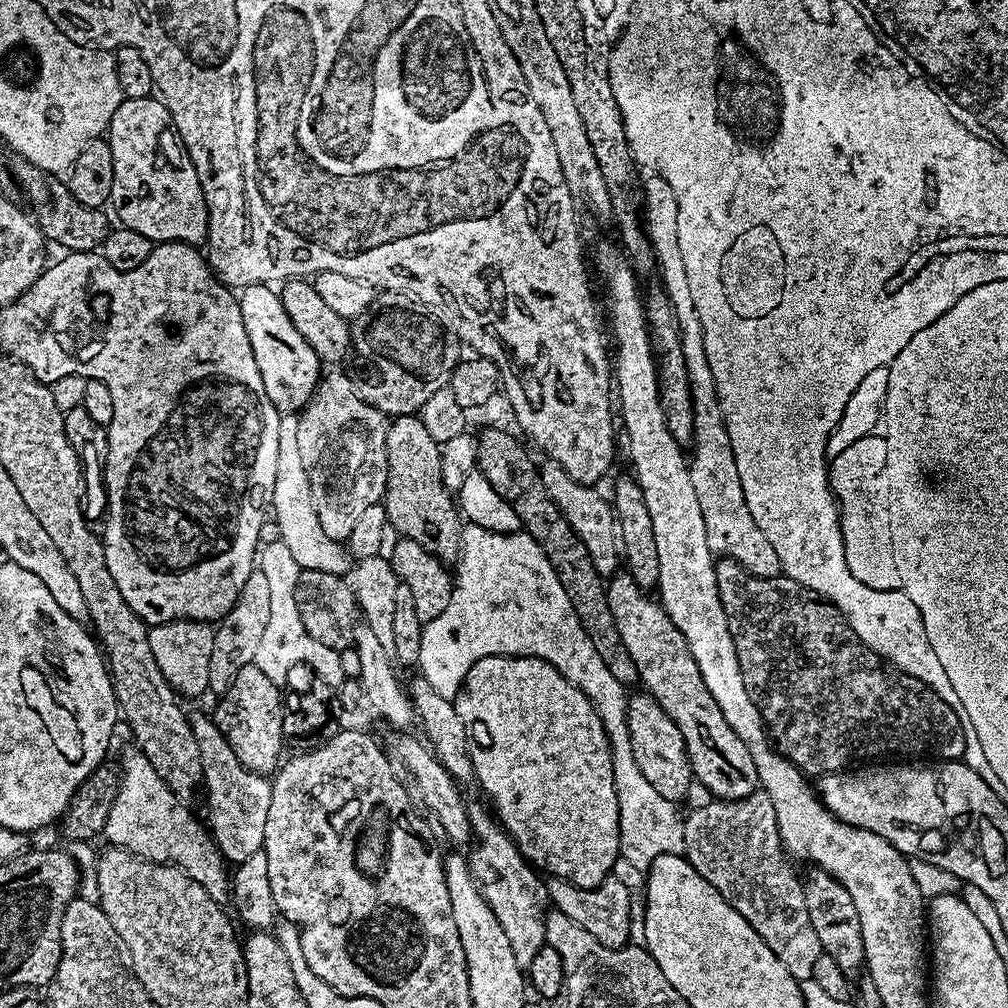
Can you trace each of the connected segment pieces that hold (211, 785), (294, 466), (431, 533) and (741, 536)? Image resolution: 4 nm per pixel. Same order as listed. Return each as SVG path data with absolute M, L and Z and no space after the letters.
M192 716L190 720L194 738L200 741L202 754L203 791L208 791L208 824L210 835L229 865L235 866L246 862L250 854L261 851L266 838L266 814L270 814L270 798L272 797L272 780L268 776L259 776L257 772L246 770L238 758L234 758L234 750L226 742L224 735L218 730L215 719L208 716Z
M281 415L278 422L278 470L274 474L274 490L270 497L270 508L274 511L275 520L282 528L281 541L294 554L294 562L301 569L322 570L335 576L344 576L350 568L350 557L345 545L339 540L331 540L322 530L322 522L318 522L318 514L314 510L314 498L310 498L310 478L306 478L306 466L302 463L302 453L298 451L298 415Z
M419 415L397 416L386 434L388 477L382 501L391 531L405 540L418 542L439 560L455 561L460 555L462 516L453 493L444 486L441 445L430 436Z
M655 174L643 177L642 219L646 225L648 239L656 251L658 276L676 311L680 323L680 345L688 366L688 377L692 382L692 400L695 406L694 426L696 453L690 456L690 482L694 482L694 494L698 494L698 506L702 506L702 522L706 522L706 542L717 557L735 560L759 572L762 577L779 576L782 569L778 554L774 554L774 544L754 522L750 506L744 493L744 479L740 477L740 461L736 449L730 446L728 425L720 409L718 390L710 362L704 349L702 322L696 313L696 303L690 298L690 286L686 280L686 265L682 262L682 249L678 247L678 198L666 178Z

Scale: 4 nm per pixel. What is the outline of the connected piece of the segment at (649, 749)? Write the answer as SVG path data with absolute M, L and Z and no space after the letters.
M632 694L628 698L628 725L634 762L638 762L642 775L658 790L658 794L670 801L680 802L692 786L694 787L686 742L683 741L682 732L678 730L670 714L666 714L666 710L662 710L662 706L650 694L643 695Z

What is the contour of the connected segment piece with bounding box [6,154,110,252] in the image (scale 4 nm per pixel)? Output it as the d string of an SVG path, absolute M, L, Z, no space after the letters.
M9 155L6 167L16 181L19 191L28 199L27 207L34 217L45 241L61 244L68 252L94 252L99 249L110 231L109 213L104 208L82 206L78 198L70 194L67 183L43 172L25 156Z

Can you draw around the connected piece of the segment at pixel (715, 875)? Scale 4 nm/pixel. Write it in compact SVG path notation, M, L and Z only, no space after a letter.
M752 792L742 800L707 801L683 817L685 848L683 855L750 926L774 950L774 954L801 982L812 979L814 962L822 953L818 935L806 910L804 885L796 877L793 861L784 851L778 830L778 814L770 794Z

